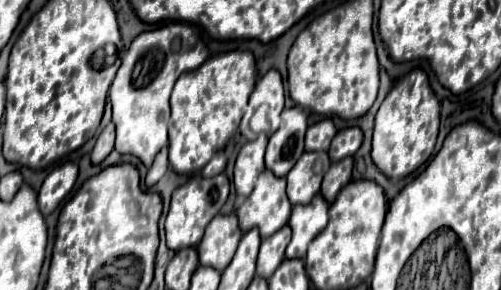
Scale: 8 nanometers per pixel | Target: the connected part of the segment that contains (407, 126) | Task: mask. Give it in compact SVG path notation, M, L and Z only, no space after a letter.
M421 69L401 77L381 103L375 117L373 151L375 167L389 179L403 179L419 169L433 153L440 127L440 102L429 87L427 73Z

